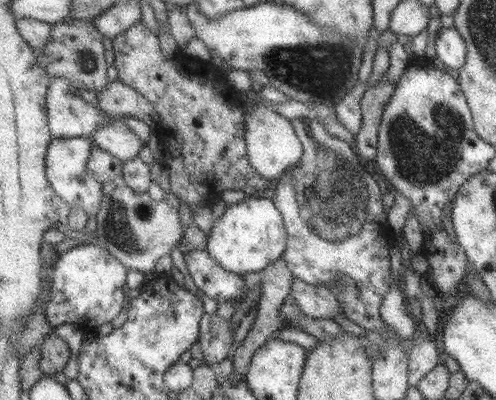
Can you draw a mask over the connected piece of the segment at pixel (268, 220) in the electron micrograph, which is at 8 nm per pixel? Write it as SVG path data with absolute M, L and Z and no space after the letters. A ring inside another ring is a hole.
M245 197L242 201L227 205L220 218L206 235L208 257L222 269L253 279L266 265L278 259L285 250L286 231L282 217L269 198Z

